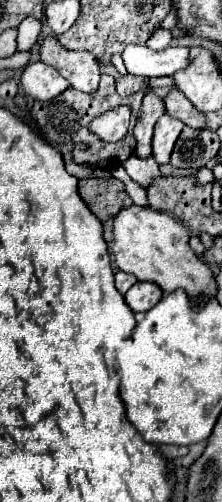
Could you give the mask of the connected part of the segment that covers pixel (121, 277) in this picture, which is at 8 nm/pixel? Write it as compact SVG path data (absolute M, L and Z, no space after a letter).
M119 270L119 272L115 274L115 286L123 295L135 282L137 282L135 276L131 276L131 274L127 274L127 272L121 272L121 270Z

